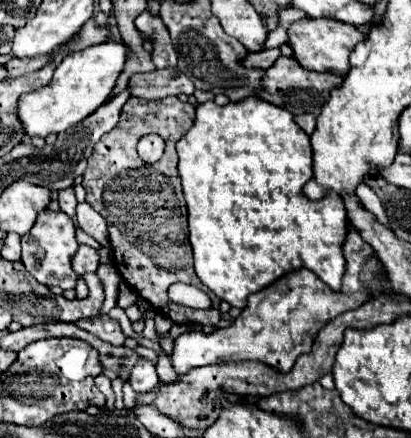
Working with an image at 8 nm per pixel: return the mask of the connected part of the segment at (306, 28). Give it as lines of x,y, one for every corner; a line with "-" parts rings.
303,19
289,27
289,45
295,59
301,63
301,67
311,71
331,71
345,77
349,73
349,55
359,41
365,41
365,35
357,27
335,19

